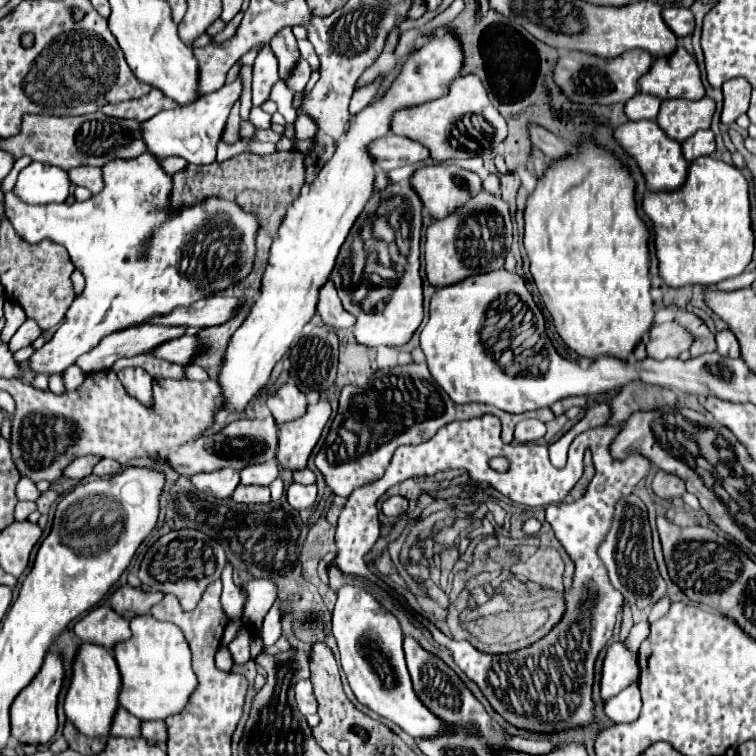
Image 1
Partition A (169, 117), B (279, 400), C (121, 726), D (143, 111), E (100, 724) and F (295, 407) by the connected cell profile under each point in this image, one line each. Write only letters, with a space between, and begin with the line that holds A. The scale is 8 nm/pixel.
A
B F
C
D
E

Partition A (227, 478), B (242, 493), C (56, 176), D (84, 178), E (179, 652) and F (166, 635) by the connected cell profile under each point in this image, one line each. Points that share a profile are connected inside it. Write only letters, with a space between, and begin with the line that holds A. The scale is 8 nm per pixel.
A
B
C
D
E F

